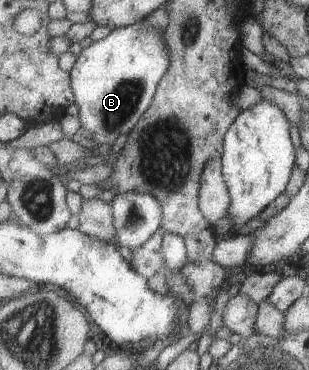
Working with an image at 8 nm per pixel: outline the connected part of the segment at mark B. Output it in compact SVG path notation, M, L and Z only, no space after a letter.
M145 19L126 27L114 27L104 39L95 41L82 49L70 74L76 104L79 106L83 133L93 136L92 139L96 143L112 145L123 134L128 135L152 106L156 90L171 66L172 49L169 48L165 31L153 28Z

